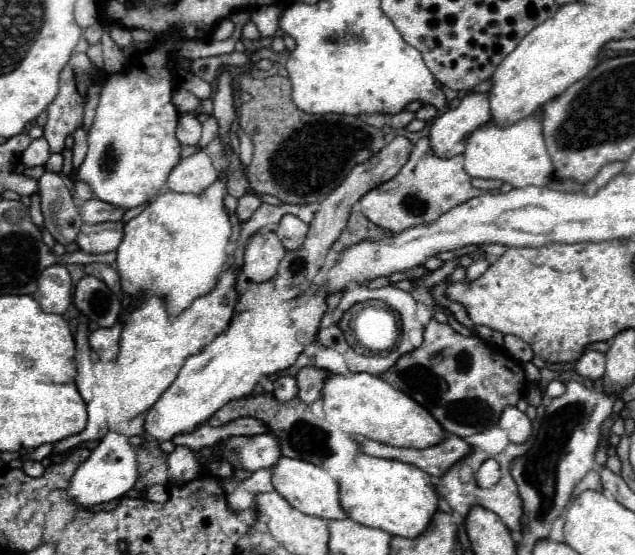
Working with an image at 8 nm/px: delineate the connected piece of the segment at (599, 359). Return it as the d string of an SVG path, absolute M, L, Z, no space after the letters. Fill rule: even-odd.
M584 351L576 363L576 373L584 379L590 379L590 375L604 375L604 363L606 363L604 353Z

